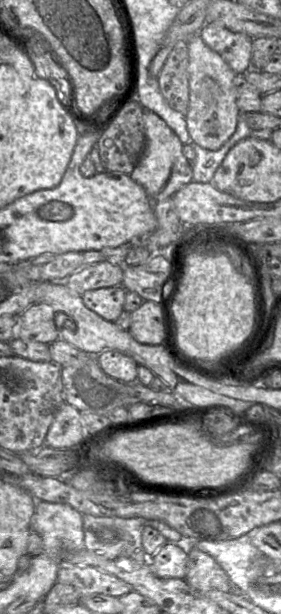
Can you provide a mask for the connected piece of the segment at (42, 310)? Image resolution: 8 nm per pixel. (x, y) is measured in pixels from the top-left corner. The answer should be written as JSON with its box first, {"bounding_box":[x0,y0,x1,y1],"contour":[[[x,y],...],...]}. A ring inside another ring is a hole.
{"bounding_box":[17,303,59,344],"contour":[[[34,303],[18,316],[17,338],[51,344],[59,339],[54,310],[46,303]]]}

